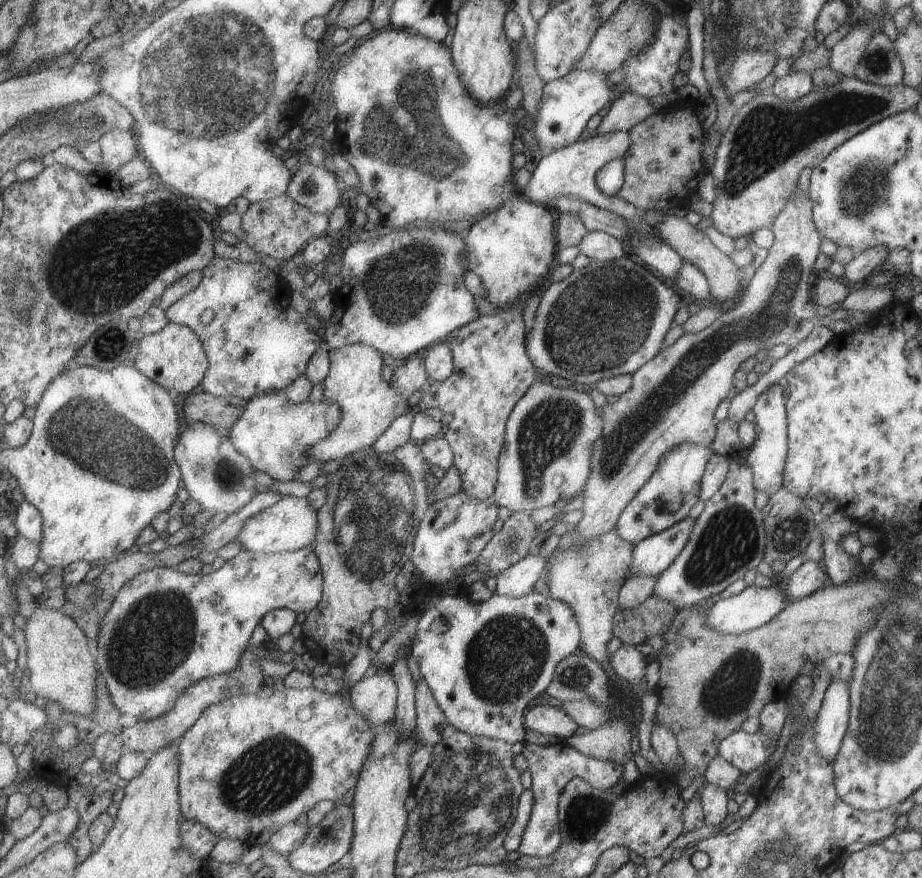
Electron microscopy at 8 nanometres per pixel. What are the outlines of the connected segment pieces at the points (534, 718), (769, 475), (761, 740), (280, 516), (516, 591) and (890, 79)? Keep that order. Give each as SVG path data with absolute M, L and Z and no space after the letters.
M548 705L533 706L522 724L524 729L541 736L554 736L564 741L573 738L574 729L578 726L563 710Z
M777 383L771 384L763 393L759 394L755 405L752 407L755 416L755 440L753 446L751 446L751 449L742 449L737 452L751 468L753 488L769 496L775 494L782 487L782 473L788 450L785 402L781 386Z
M737 730L728 734L718 745L718 756L740 772L749 773L768 760L768 738L763 731L749 733Z
M282 497L277 503L261 510L254 516L247 518L242 523L242 528L233 540L241 547L241 550L251 553L283 553L286 551L295 551L304 547L311 547L316 536L316 512L313 511L305 497Z
M526 555L495 576L497 584L493 594L505 597L521 597L528 594L543 573L545 562L546 560L539 556Z
M878 31L865 46L852 77L873 85L889 87L902 83L902 65L894 50L894 42Z

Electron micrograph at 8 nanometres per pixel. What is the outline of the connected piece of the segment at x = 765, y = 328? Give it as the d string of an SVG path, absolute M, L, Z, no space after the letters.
M796 188L784 208L777 214L770 229L774 235L773 244L768 249L765 261L755 270L745 294L733 310L721 312L710 326L696 334L683 333L671 346L663 348L653 359L645 362L632 375L629 390L617 398L613 404L605 404L598 411L601 418L601 435L593 444L588 478L580 489L583 496L581 511L583 516L571 530L560 537L557 548L566 549L571 543L581 539L591 539L614 530L618 515L627 502L656 470L659 458L680 443L688 441L708 446L715 437L714 412L732 387L732 377L739 364L760 349L769 351L776 345L789 348L804 340L815 325L820 325L820 312L809 296L810 285L814 280L813 264L819 254L820 235L812 220L812 205Z

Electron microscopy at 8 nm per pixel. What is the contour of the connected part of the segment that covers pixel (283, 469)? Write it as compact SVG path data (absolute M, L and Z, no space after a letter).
M265 392L248 401L237 421L229 428L226 438L252 466L275 481L292 481L298 469L309 460L304 451L317 440L326 438L337 426L340 409L326 397L317 403L309 400L300 404L286 402L283 392Z

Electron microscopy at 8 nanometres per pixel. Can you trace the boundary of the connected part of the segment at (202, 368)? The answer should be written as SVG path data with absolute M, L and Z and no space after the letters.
M168 322L162 330L145 334L138 341L137 355L130 364L146 378L159 384L165 391L173 388L179 394L191 394L199 389L208 368L208 359L200 339L189 328Z

